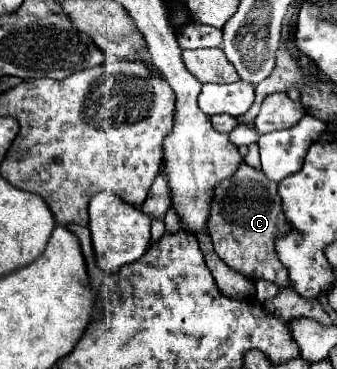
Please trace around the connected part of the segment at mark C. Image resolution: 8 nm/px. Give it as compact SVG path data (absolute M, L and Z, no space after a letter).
M242 161L238 171L230 179L216 185L216 191L210 203L208 229L210 229L216 255L228 267L240 271L250 279L266 279L278 285L280 289L290 285L288 271L280 263L274 251L274 241L290 233L292 227L284 219L276 183L272 183L270 179L264 179L262 171Z

